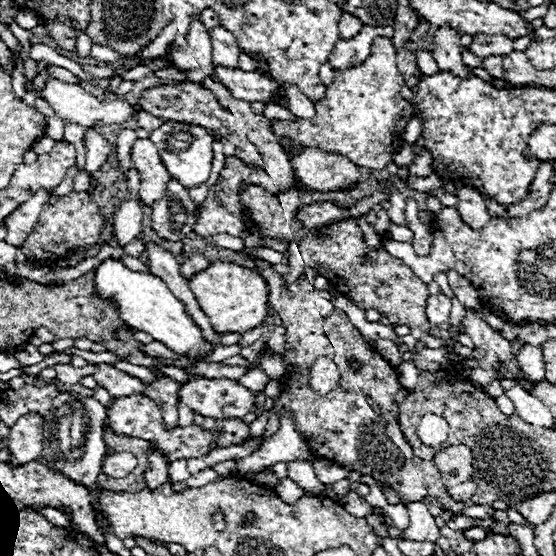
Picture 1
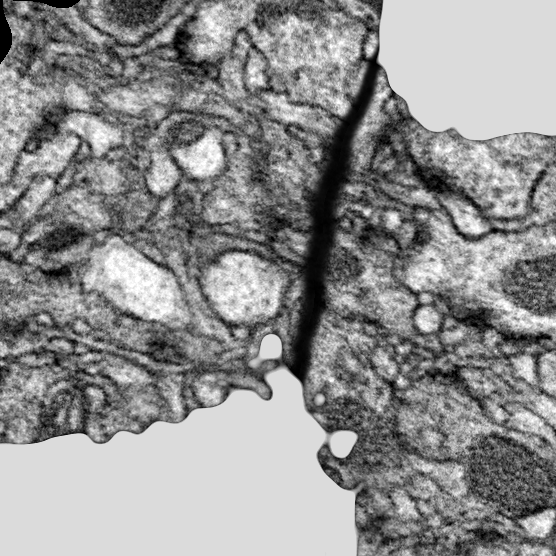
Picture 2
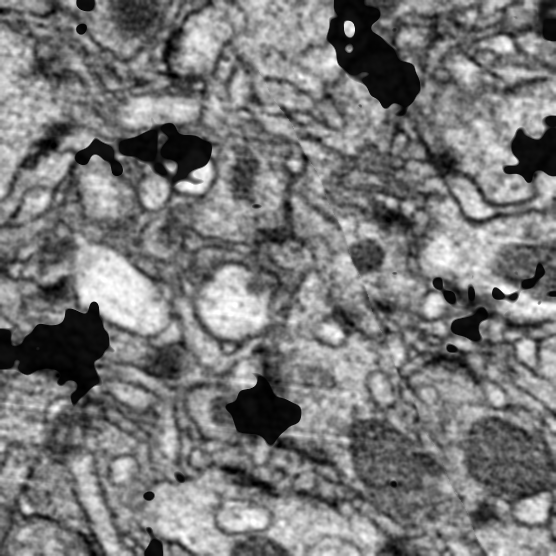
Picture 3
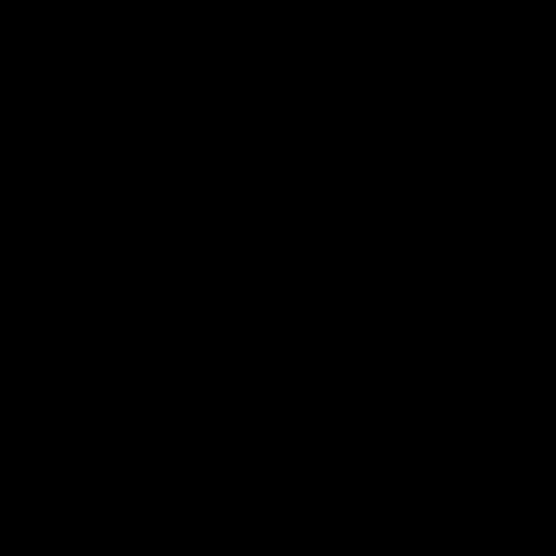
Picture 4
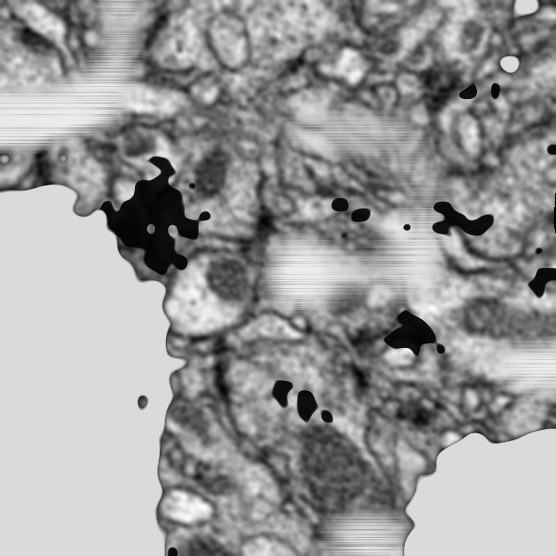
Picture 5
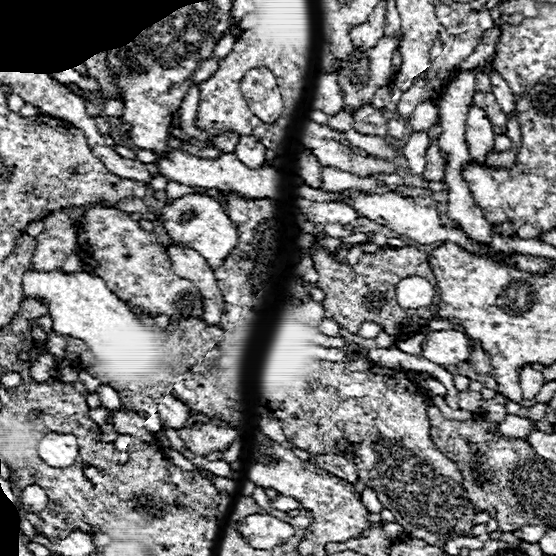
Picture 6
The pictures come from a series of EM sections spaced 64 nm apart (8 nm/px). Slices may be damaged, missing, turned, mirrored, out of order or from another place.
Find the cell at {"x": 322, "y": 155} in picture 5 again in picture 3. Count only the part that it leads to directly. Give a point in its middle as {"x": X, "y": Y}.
{"x": 278, "y": 93}

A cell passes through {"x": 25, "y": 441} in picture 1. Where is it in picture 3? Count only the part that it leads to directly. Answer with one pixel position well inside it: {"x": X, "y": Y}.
{"x": 12, "y": 477}

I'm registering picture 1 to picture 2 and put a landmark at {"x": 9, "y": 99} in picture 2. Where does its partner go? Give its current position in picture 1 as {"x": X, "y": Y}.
{"x": 12, "y": 113}

